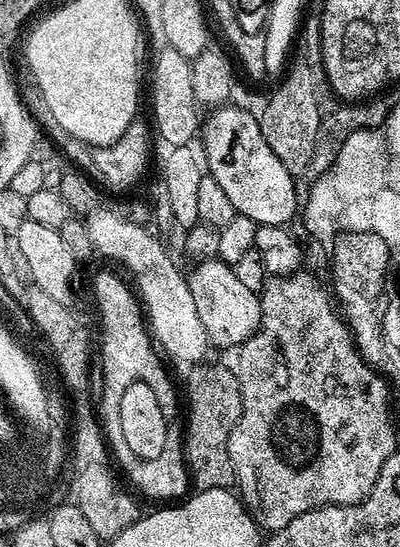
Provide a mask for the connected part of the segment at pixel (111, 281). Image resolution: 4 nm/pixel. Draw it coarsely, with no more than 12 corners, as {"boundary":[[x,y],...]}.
{"boundary":[[92,281],[100,312],[100,407],[105,442],[118,437],[126,387],[141,381],[166,411],[168,378],[133,286]]}

